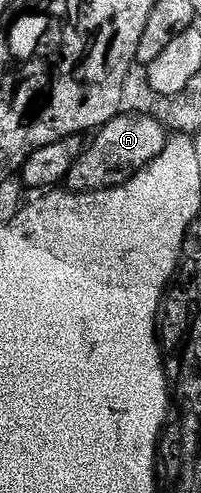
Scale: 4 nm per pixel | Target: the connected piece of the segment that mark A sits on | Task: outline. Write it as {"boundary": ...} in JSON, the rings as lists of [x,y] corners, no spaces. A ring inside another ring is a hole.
{"boundary":[[[121,112],[115,114],[109,122],[99,127],[91,135],[91,138],[92,143],[89,141],[83,147],[81,154],[74,160],[74,164],[68,172],[66,177],[67,189],[83,192],[85,190],[105,190],[111,186],[122,184],[130,176],[139,172],[150,160],[154,160],[154,156],[158,156],[158,152],[162,152],[166,141],[166,128],[157,118],[151,118],[148,114]]]}

